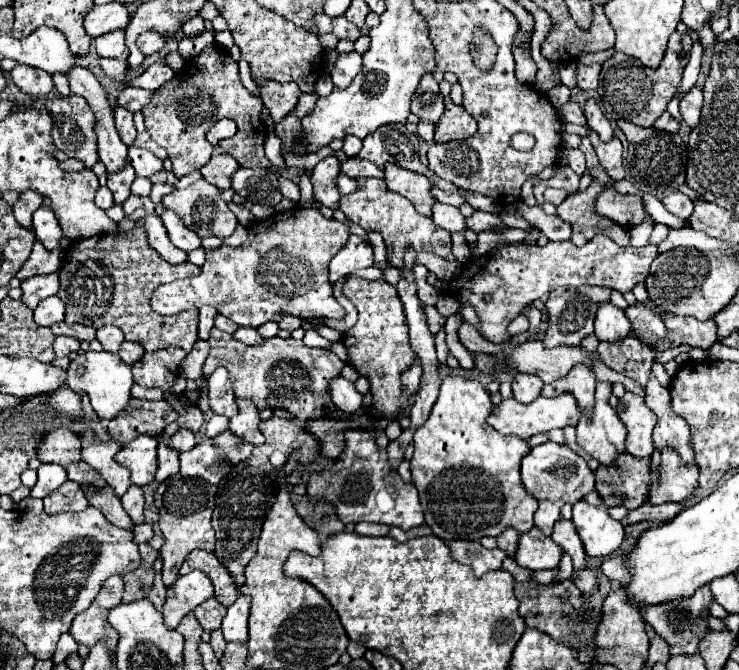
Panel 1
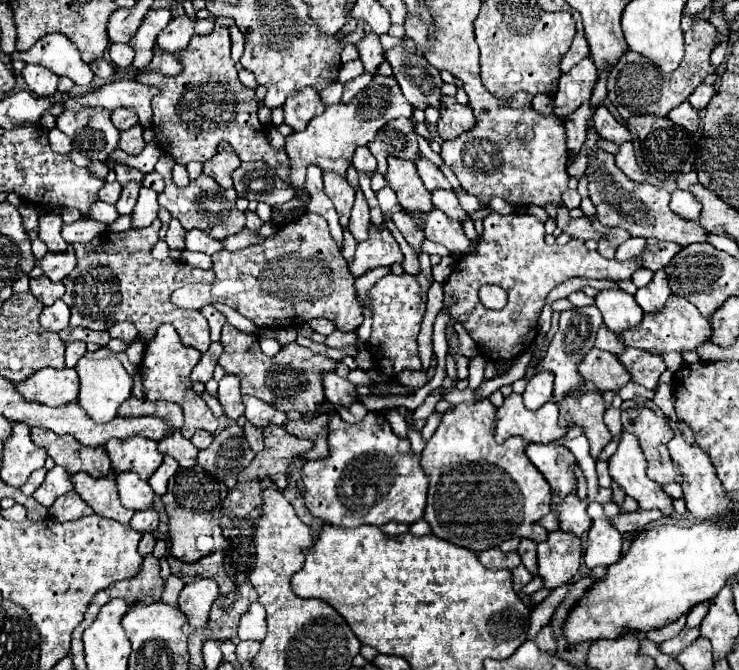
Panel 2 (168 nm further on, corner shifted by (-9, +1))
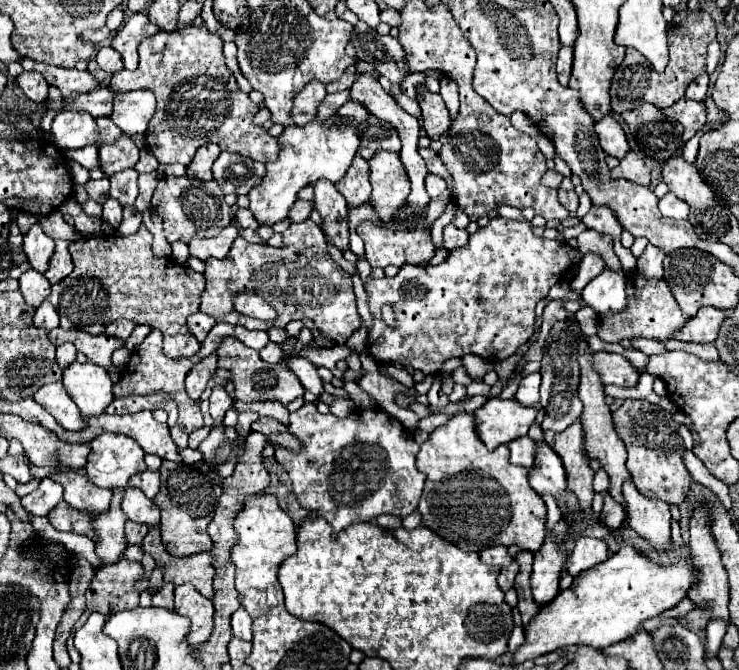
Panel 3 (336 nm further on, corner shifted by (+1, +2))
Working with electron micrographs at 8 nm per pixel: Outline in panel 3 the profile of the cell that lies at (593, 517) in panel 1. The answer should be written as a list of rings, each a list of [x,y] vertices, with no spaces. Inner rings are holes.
[[[578,538],[574,552],[566,560],[566,572],[570,576],[578,576],[580,572],[584,572],[604,560],[608,560],[608,546],[604,540]]]

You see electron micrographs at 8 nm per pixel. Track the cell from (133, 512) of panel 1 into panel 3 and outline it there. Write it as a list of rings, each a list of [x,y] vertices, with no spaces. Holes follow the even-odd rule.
[[[126,522],[126,544],[132,546],[132,544],[142,544],[144,536],[148,534],[148,528],[146,526],[140,526],[140,524],[134,524],[134,522]]]

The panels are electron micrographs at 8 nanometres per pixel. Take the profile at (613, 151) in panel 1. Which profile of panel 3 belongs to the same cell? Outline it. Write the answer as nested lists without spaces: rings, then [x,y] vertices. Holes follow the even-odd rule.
[[[630,152],[630,154],[620,162],[620,166],[610,172],[610,176],[612,176],[614,180],[624,178],[624,180],[630,180],[630,182],[642,184],[642,186],[648,186],[648,184],[650,184],[650,168],[644,164],[644,160],[640,160],[640,158],[636,156],[636,152]]]

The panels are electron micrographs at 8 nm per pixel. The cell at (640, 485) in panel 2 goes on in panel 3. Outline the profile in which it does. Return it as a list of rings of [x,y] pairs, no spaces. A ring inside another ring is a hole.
[[[626,482],[624,488],[624,498],[628,504],[628,514],[626,520],[632,530],[636,530],[638,536],[650,542],[650,546],[658,552],[670,552],[670,508],[666,502],[660,500],[648,500],[642,496],[634,482]]]

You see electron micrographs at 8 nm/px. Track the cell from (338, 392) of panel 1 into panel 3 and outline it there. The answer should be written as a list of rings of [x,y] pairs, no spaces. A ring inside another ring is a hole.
[[[292,356],[292,358],[282,358],[282,362],[296,374],[296,378],[302,382],[302,386],[306,390],[310,390],[316,396],[322,394],[322,390],[324,390],[322,380],[316,374],[316,366],[310,360],[306,360],[302,356]]]

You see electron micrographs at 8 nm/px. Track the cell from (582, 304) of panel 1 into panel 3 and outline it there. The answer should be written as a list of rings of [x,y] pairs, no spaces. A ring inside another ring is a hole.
[[[556,322],[554,328],[548,334],[546,340],[546,350],[542,358],[542,386],[540,386],[540,404],[544,406],[544,420],[542,420],[542,430],[554,430],[562,432],[570,422],[580,420],[582,416],[582,402],[578,398],[578,378],[580,378],[580,368],[576,362],[578,356],[578,342],[582,340],[582,332],[578,322]]]

